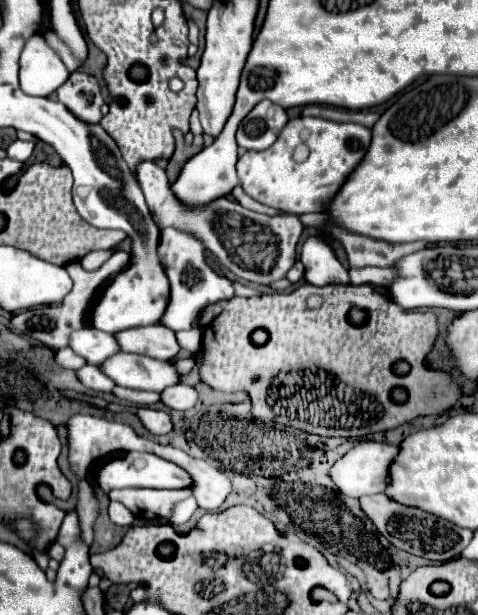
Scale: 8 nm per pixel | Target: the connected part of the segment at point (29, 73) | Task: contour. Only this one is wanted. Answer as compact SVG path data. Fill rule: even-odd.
M32 35L20 55L22 91L36 97L52 95L66 83L70 71L42 35Z

